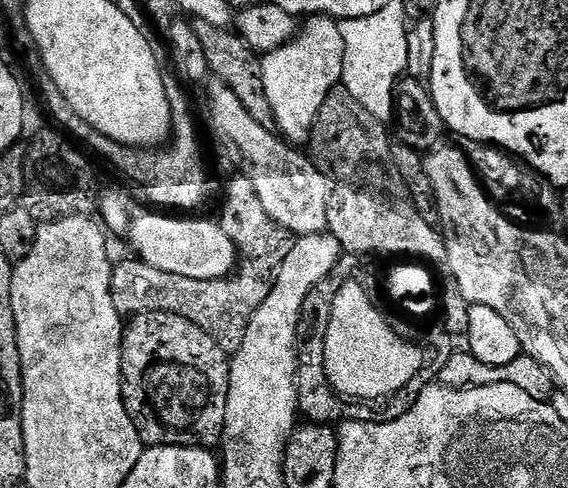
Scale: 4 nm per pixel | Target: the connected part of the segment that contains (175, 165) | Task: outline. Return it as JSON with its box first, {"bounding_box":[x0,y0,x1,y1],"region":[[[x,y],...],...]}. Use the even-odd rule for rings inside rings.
{"bounding_box":[46,88,210,212],"region":[[[53,88],[47,90],[46,98],[50,101],[50,114],[59,122],[57,125],[75,143],[81,144],[87,151],[95,150],[100,157],[107,158],[124,177],[131,178],[138,186],[143,186],[150,193],[150,202],[154,205],[151,207],[162,212],[201,211],[198,209],[205,204],[206,197],[210,194],[210,174],[206,171],[205,160],[202,159],[202,146],[198,143],[198,126],[194,123],[194,114],[190,111],[190,102],[186,99],[184,91],[178,90],[175,94],[173,91],[172,94],[170,103],[170,113],[172,115],[170,150],[163,149],[161,152],[151,152],[146,148],[121,146],[111,138],[96,132],[96,128],[89,126],[82,118],[77,118],[74,111],[67,107],[59,90]]]}

